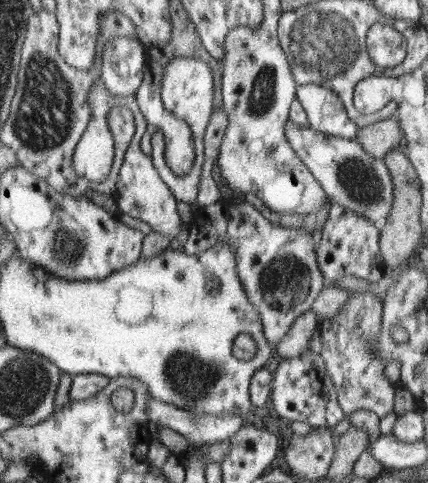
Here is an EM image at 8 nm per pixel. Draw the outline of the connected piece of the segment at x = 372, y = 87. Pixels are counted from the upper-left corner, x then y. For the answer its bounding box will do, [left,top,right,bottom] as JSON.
[354,76,399,114]

